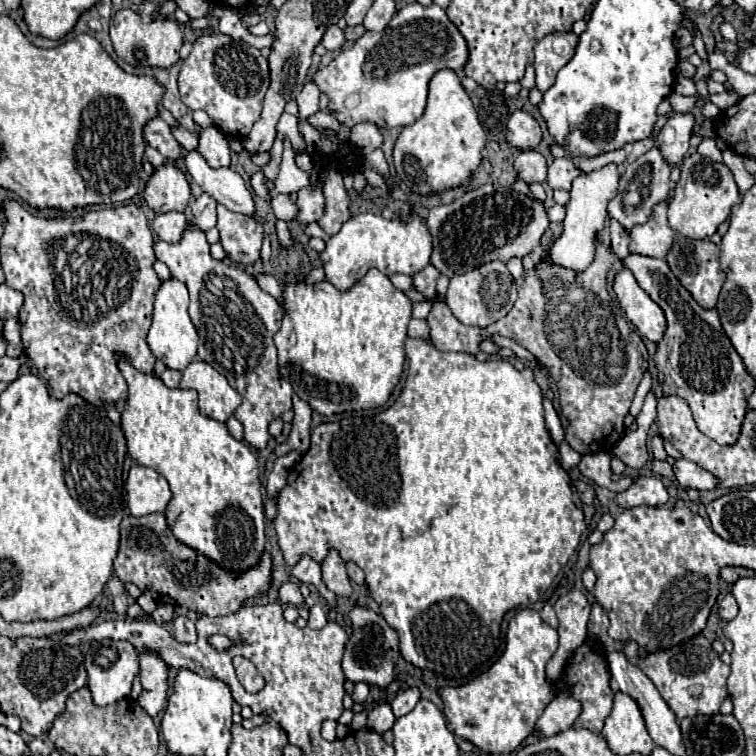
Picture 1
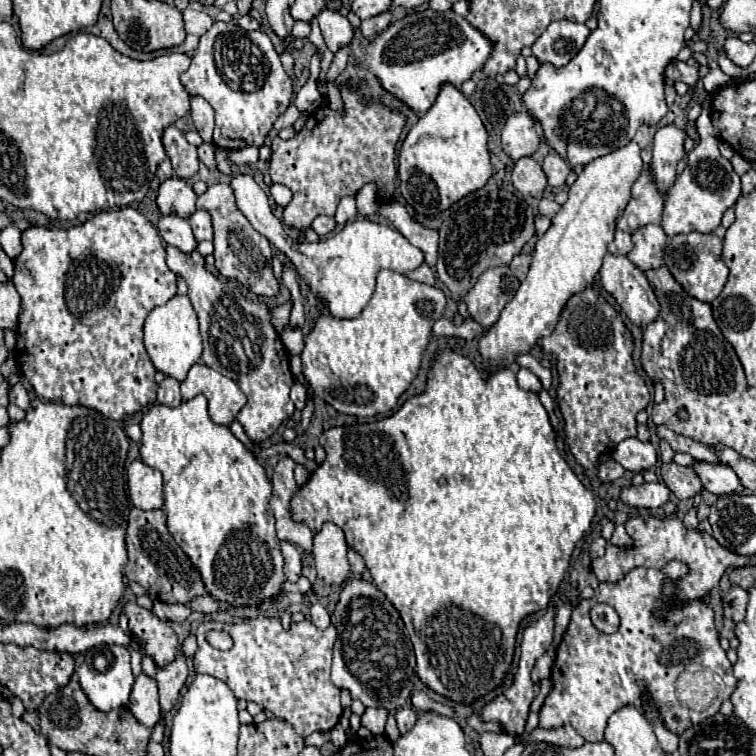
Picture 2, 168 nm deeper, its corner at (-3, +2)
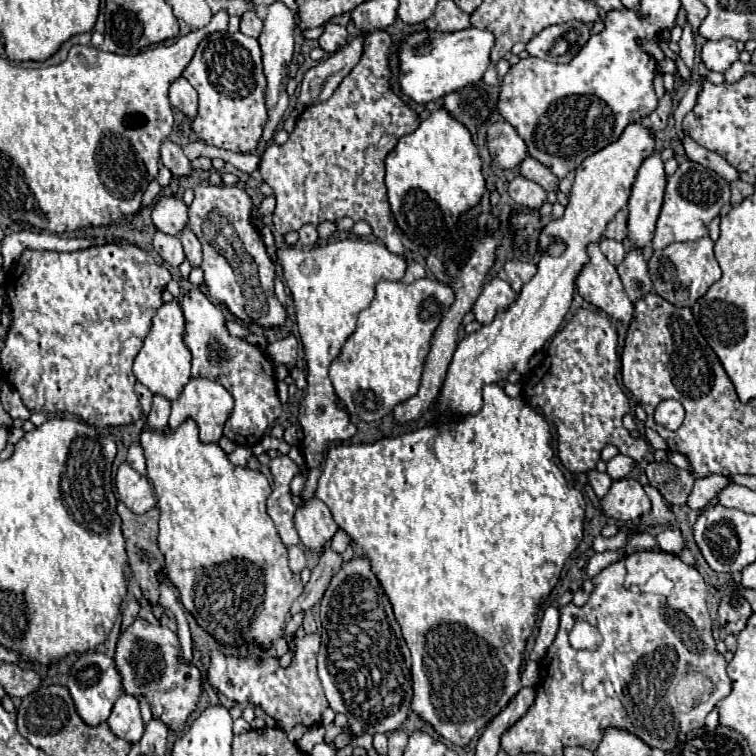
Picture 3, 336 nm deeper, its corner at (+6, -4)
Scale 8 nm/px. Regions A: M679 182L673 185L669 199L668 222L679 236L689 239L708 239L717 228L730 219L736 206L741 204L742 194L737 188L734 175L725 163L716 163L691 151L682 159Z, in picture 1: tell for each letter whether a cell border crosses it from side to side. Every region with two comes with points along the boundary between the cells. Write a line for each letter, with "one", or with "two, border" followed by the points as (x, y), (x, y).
A: one

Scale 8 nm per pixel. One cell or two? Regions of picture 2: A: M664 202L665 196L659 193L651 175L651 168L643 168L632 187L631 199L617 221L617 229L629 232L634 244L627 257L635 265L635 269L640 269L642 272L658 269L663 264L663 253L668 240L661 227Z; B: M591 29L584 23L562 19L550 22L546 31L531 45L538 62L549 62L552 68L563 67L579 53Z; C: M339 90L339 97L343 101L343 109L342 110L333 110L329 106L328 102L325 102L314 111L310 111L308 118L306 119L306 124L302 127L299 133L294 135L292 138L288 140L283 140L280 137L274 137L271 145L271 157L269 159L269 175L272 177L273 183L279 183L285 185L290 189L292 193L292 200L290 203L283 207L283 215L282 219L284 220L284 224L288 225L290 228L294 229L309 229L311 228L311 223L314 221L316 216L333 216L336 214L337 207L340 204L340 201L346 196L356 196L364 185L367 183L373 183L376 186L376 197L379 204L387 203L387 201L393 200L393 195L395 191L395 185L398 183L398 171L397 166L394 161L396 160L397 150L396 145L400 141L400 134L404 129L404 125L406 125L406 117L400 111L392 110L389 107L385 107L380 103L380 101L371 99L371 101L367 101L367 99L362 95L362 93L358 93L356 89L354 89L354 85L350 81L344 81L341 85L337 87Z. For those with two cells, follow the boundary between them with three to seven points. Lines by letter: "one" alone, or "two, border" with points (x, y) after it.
A: two, border (660, 224), (648, 223), (642, 225), (631, 234)
B: one
C: one

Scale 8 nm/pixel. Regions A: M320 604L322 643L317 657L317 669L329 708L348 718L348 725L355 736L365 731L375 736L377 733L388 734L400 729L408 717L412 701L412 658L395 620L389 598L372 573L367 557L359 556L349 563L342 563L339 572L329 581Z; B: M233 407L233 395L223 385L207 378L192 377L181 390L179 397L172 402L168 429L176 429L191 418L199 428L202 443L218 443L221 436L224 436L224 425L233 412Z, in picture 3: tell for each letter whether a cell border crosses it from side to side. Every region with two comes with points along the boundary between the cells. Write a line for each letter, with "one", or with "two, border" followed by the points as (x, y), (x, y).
A: one
B: one

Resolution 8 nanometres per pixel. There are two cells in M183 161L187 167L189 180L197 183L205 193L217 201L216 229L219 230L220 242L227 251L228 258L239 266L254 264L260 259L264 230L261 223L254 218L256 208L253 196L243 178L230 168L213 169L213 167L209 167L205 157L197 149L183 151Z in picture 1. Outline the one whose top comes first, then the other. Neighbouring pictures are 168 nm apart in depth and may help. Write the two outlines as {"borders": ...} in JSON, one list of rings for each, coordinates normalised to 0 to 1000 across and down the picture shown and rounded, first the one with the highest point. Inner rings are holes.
{"borders":[[[[263,198],[242,200],[242,213],[250,238],[279,258],[287,270],[296,271],[311,282],[336,286],[335,259],[316,229],[304,222],[282,224]]],[[[288,270],[286,303],[302,341],[311,349],[333,351],[344,343],[349,304],[336,286],[311,282]]]]}

